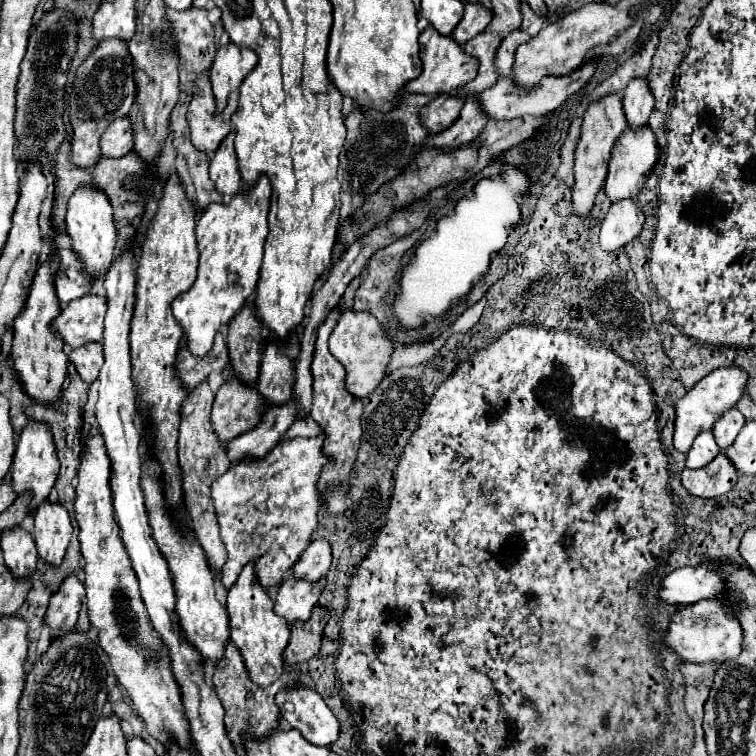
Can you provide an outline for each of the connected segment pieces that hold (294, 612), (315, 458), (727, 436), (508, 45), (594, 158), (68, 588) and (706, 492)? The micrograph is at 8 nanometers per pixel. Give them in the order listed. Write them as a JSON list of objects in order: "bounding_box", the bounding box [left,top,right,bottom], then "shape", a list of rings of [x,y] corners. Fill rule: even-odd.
[{"bounding_box":[274,576,324,622],"shape":[[[292,576],[286,578],[276,592],[274,612],[282,616],[286,622],[306,622],[312,614],[312,608],[318,604],[324,586],[324,578],[318,582],[296,580]]]},{"bounding_box":[210,436,330,590],"shape":[[[322,436],[294,438],[276,444],[272,452],[268,452],[262,460],[242,460],[238,464],[232,464],[232,468],[228,468],[226,474],[214,480],[214,484],[210,486],[210,498],[214,502],[214,512],[220,524],[220,538],[228,552],[228,560],[220,570],[220,582],[226,590],[234,586],[242,568],[250,562],[254,564],[254,574],[262,588],[278,586],[282,582],[282,576],[306,550],[306,546],[310,544],[310,534],[316,530],[316,516],[320,508],[316,480],[320,476],[320,470],[328,462],[330,460],[322,452]]]},{"bounding_box":[712,408,746,450],"shape":[[[732,408],[732,410],[724,412],[720,416],[720,420],[716,420],[716,424],[712,426],[712,434],[714,434],[720,450],[726,450],[732,444],[732,440],[738,436],[744,422],[746,422],[746,418],[740,414],[738,408]]]},{"bounding_box":[494,30,530,76],"shape":[[[514,30],[508,38],[502,40],[498,52],[496,52],[496,60],[494,60],[494,66],[498,70],[500,76],[512,76],[512,64],[514,64],[514,54],[516,54],[516,48],[524,42],[528,42],[530,36],[524,34],[522,30]]]},{"bounding_box":[572,94,626,216],"shape":[[[608,94],[596,102],[592,102],[582,118],[582,128],[580,128],[580,138],[576,144],[576,162],[574,162],[574,186],[572,186],[572,204],[574,204],[574,212],[578,216],[586,216],[590,214],[592,206],[594,206],[594,198],[598,194],[598,190],[604,186],[606,180],[606,172],[608,172],[608,160],[610,160],[610,152],[614,142],[618,140],[618,136],[626,130],[626,116],[622,110],[622,96],[620,94]]]},{"bounding_box":[44,576,84,636],"shape":[[[68,576],[60,590],[52,594],[44,616],[44,624],[58,636],[72,632],[78,620],[78,610],[84,594],[84,584],[76,576]]]},{"bounding_box":[680,452,738,498],"shape":[[[720,452],[710,464],[700,470],[682,470],[680,482],[688,490],[688,494],[696,498],[716,498],[734,488],[738,480],[736,468],[732,462]]]}]

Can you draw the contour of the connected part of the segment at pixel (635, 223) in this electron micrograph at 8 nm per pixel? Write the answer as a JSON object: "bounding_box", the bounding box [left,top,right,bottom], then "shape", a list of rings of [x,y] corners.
{"bounding_box":[600,200,644,252],"shape":[[[618,200],[610,206],[608,214],[602,220],[600,246],[606,252],[616,252],[634,240],[644,224],[644,212],[640,212],[634,200]]]}

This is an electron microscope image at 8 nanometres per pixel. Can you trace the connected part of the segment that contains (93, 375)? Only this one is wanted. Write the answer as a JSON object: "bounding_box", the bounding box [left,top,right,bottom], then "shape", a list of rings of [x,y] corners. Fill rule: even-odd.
{"bounding_box":[68,342,104,384],"shape":[[[92,342],[92,344],[84,344],[76,350],[70,352],[68,360],[76,366],[76,372],[78,376],[92,384],[96,378],[98,378],[98,372],[100,372],[100,364],[104,362],[104,356],[102,356],[102,346]]]}

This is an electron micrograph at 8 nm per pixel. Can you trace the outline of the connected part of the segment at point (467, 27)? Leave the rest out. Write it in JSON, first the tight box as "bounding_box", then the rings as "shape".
{"bounding_box":[452,2,492,46],"shape":[[[474,2],[474,4],[466,4],[466,10],[464,10],[464,18],[460,20],[460,24],[456,26],[456,30],[452,32],[452,38],[464,46],[470,38],[474,38],[476,34],[480,34],[492,20],[492,12],[482,6],[480,2]]]}

